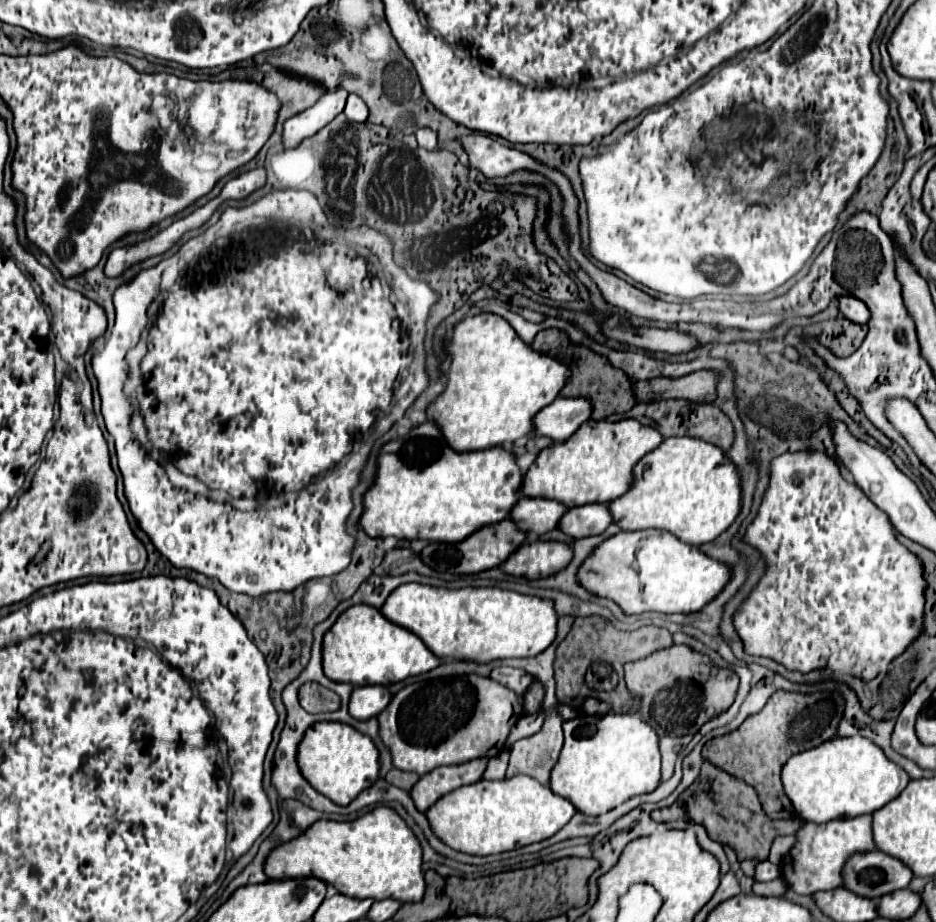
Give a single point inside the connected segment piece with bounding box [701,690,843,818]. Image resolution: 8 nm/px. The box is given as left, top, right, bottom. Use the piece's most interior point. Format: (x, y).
(789, 723)

